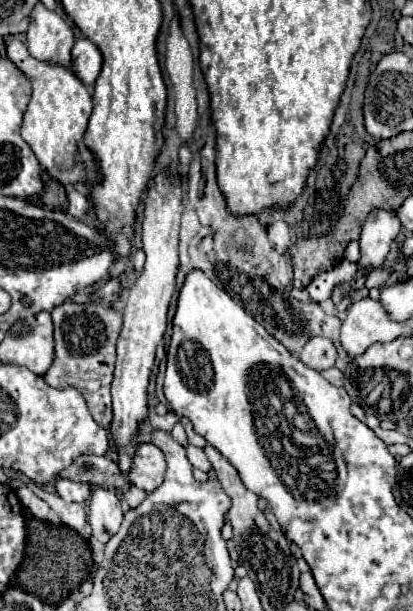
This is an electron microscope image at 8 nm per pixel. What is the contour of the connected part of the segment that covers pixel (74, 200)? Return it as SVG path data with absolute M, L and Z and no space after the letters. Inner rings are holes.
M67 187L67 199L69 199L67 213L75 219L83 219L87 215L87 211L91 209L89 199L85 195L81 195L75 187Z

